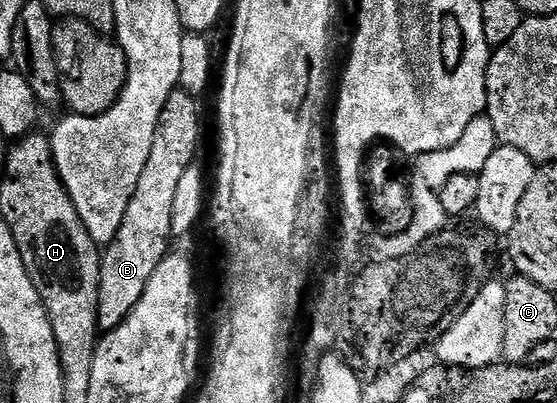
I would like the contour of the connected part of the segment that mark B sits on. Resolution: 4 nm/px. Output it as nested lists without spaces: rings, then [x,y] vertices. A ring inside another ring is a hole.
[[[177,90],[166,98],[166,106],[162,106],[162,114],[158,114],[158,130],[154,130],[154,146],[150,146],[150,158],[142,170],[142,178],[138,178],[138,187],[134,190],[134,198],[130,198],[130,206],[126,206],[126,215],[122,218],[122,226],[118,226],[118,234],[103,249],[100,258],[100,285],[98,286],[98,326],[101,333],[112,332],[120,328],[126,318],[130,318],[130,310],[138,306],[138,298],[146,290],[150,277],[164,257],[169,255],[168,243],[174,240],[172,219],[174,218],[174,198],[178,191],[178,181],[182,174],[193,167],[196,151],[200,148],[200,103],[201,101],[183,90]]]

